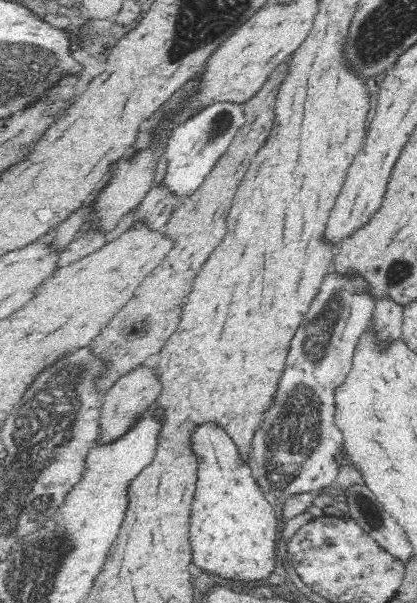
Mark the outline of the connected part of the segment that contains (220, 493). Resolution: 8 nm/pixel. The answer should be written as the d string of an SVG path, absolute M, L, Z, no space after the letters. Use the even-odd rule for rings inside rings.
M217 423L197 425L191 431L189 445L197 459L199 477L189 523L193 563L225 579L267 579L265 575L273 571L275 539L280 538L280 528L275 508L253 478L253 469L241 459L241 455L237 455L237 445ZM199 449L205 453L205 461L199 461Z

